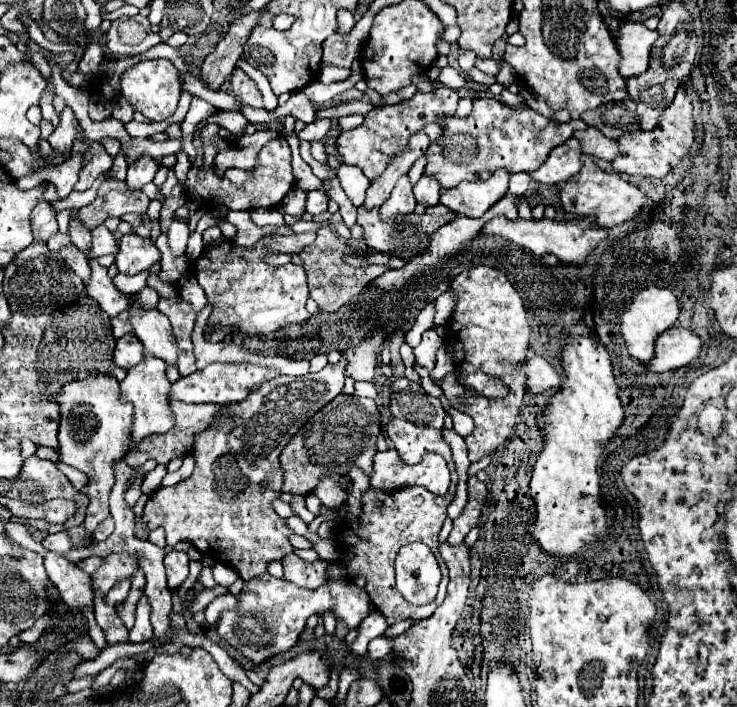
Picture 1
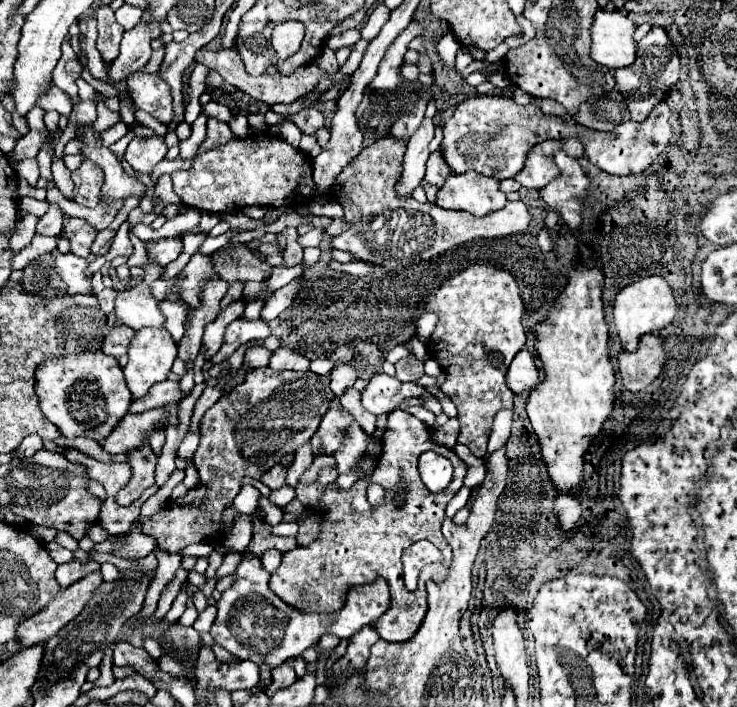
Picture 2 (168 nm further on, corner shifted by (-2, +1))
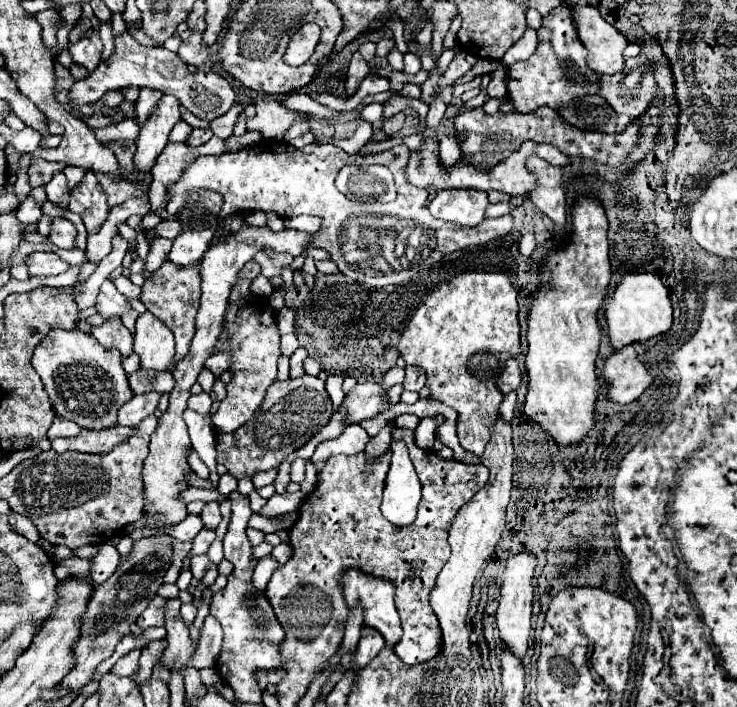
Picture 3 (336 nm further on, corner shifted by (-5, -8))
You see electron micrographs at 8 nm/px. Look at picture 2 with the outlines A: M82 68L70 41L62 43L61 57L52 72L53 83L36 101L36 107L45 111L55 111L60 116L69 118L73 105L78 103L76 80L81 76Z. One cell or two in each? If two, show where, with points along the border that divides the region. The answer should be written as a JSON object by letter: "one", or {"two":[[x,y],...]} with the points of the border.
{"A":{"two":[[53,83],[69,96],[73,104]]}}

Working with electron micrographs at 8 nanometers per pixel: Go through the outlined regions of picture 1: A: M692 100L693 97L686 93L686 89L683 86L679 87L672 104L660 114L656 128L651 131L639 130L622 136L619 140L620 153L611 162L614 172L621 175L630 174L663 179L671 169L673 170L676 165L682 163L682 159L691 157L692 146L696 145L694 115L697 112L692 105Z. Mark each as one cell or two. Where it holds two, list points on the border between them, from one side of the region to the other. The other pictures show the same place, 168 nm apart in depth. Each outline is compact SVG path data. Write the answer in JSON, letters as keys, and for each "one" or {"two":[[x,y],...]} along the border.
{"A":"one"}

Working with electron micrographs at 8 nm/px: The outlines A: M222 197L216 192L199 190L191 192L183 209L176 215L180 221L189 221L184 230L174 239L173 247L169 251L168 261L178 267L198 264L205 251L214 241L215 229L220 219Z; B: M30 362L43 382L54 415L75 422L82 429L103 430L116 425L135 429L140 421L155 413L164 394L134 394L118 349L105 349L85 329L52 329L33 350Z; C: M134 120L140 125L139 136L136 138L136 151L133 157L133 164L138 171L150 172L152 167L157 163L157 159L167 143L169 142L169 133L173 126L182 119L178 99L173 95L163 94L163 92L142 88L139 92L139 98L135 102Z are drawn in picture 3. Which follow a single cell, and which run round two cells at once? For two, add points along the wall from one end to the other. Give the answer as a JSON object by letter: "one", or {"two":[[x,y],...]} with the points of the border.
{"A":"one","B":{"two":[[134,394],[118,409],[117,424]]},"C":{"two":[[163,94],[151,111],[140,126]]}}

